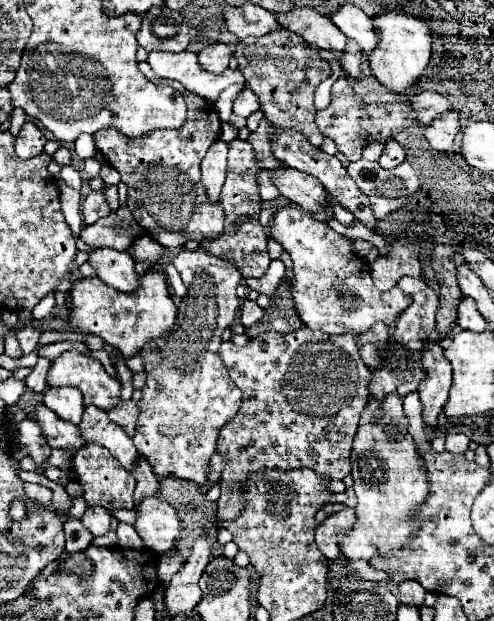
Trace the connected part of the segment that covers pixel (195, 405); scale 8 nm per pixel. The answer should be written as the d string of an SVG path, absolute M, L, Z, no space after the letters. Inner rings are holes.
M199 249L181 251L173 265L187 287L187 295L181 299L177 321L165 337L163 347L143 347L139 351L147 381L141 389L143 397L137 403L141 413L133 443L151 463L155 475L203 485L219 429L241 405L241 389L231 381L219 357L221 333L233 325L241 309L241 299L235 293L241 273L233 263Z

